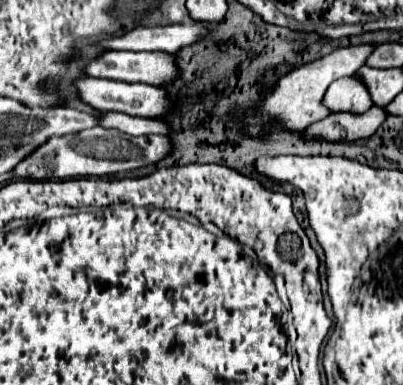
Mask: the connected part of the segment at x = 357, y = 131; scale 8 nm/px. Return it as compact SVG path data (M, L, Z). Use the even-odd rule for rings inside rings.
M371 106L365 114L329 114L305 130L307 140L323 138L325 142L357 142L373 136L385 122L387 114L379 106Z

